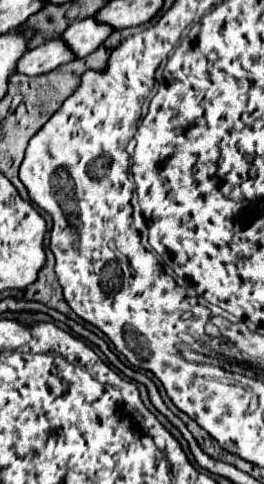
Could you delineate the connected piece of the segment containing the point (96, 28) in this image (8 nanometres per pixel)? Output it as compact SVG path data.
M86 18L80 22L74 22L72 26L68 26L68 30L62 34L64 42L72 44L72 48L76 48L76 54L80 54L80 58L92 54L98 46L104 44L104 40L108 38L108 34L112 34L114 28L110 24L98 22L96 18Z

